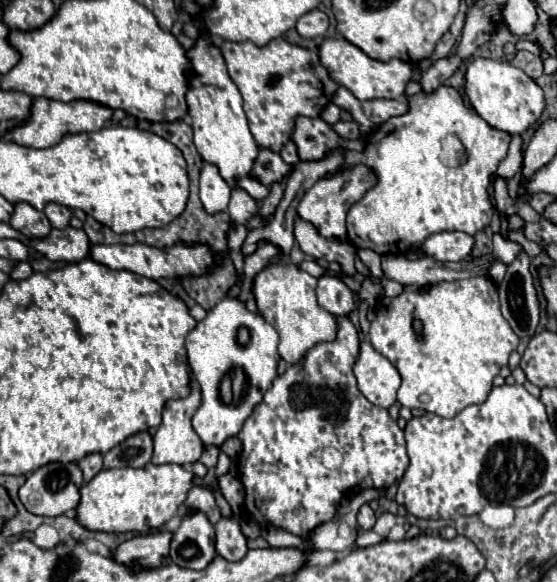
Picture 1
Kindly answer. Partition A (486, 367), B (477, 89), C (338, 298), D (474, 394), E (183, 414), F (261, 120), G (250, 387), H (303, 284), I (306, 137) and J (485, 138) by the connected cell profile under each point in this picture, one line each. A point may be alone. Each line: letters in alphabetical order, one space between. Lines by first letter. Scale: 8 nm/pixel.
A D
B
C
E
F
G
H
I
J

